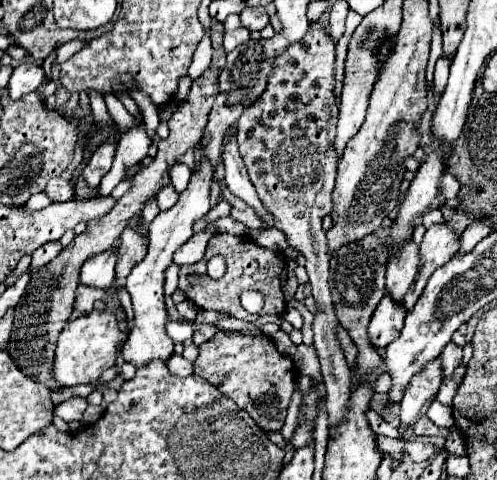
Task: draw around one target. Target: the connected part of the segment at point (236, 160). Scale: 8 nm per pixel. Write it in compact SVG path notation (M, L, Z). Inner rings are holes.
M229 133L229 139L223 147L223 165L225 165L225 183L229 187L229 191L243 199L255 213L257 217L263 221L265 229L273 229L275 227L275 217L263 207L261 199L257 197L257 191L247 175L247 167L243 163L243 159L239 157L239 149L237 149L237 139L235 133Z

